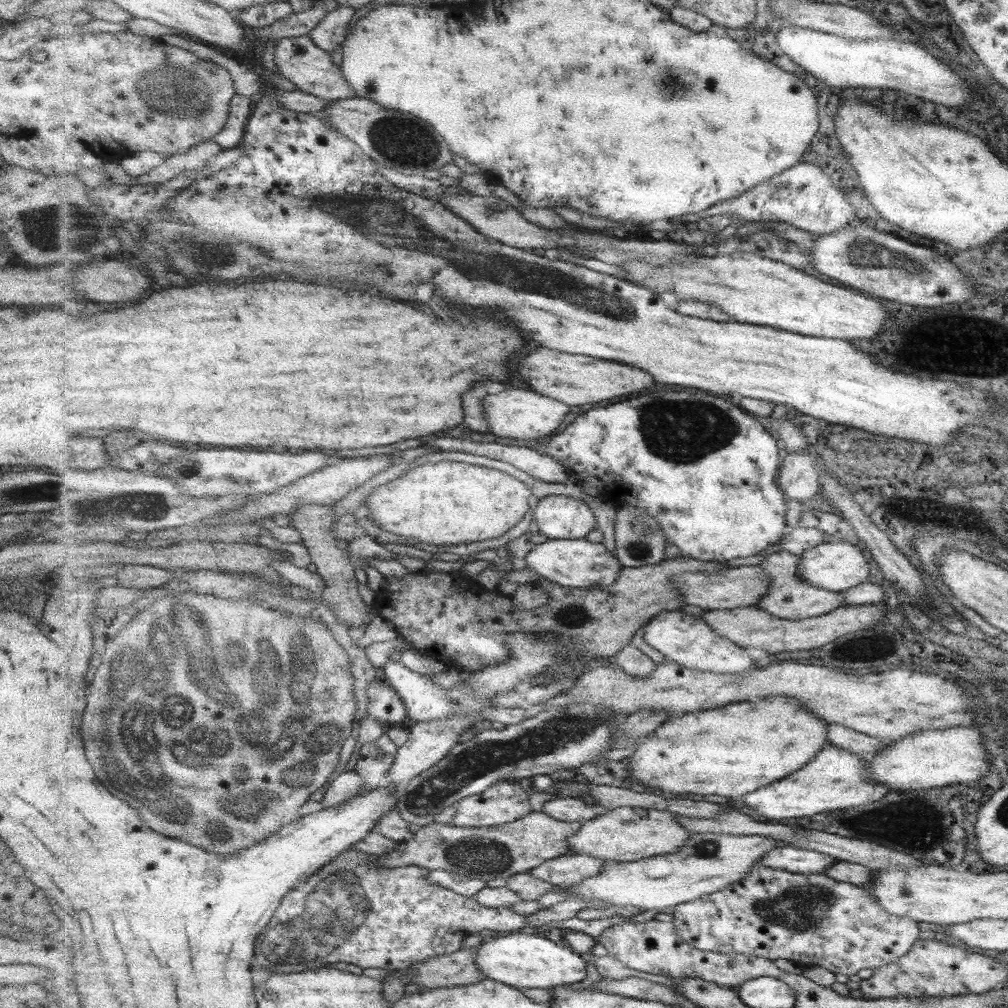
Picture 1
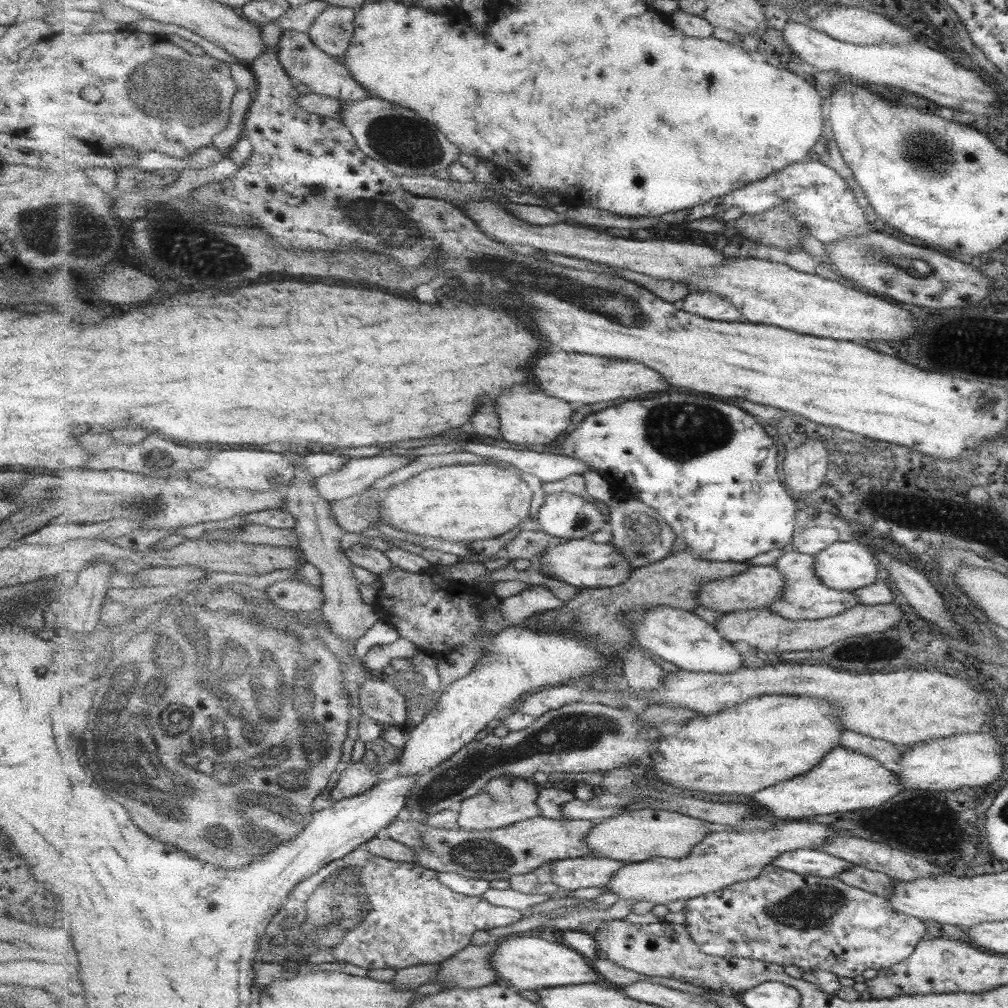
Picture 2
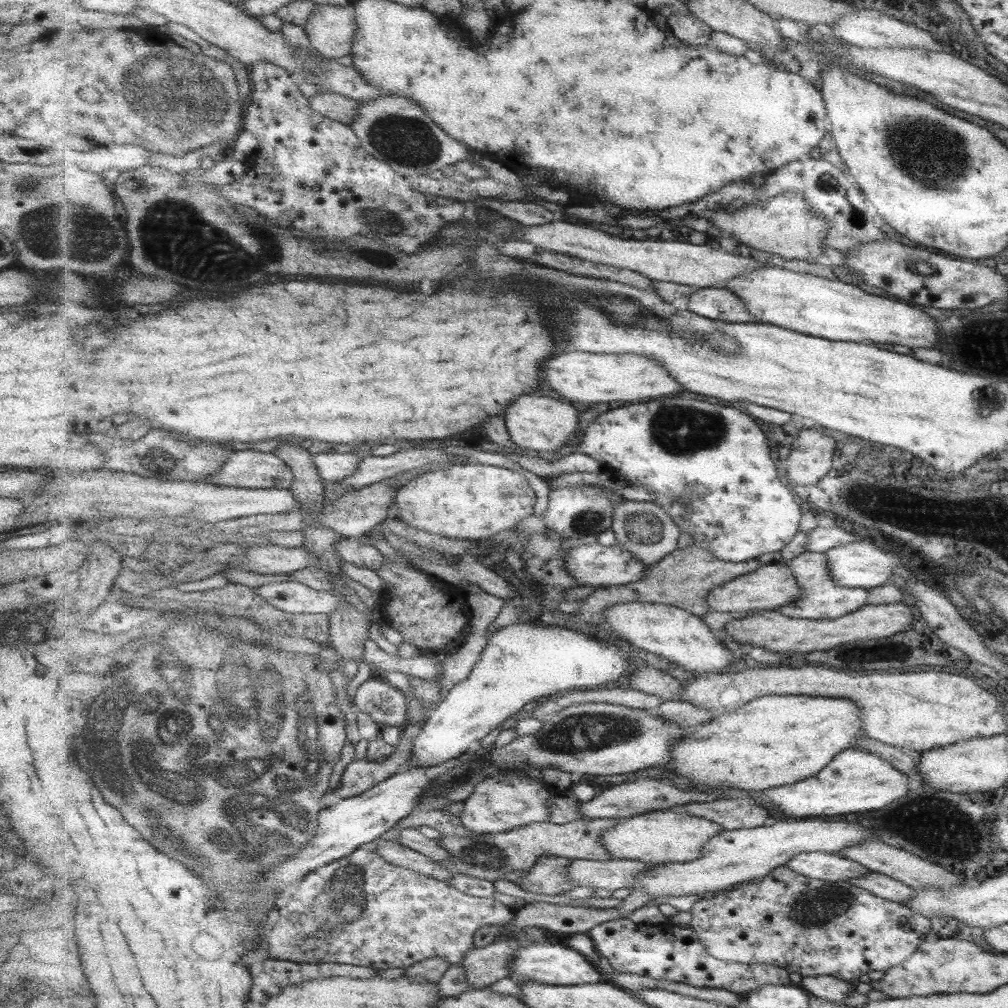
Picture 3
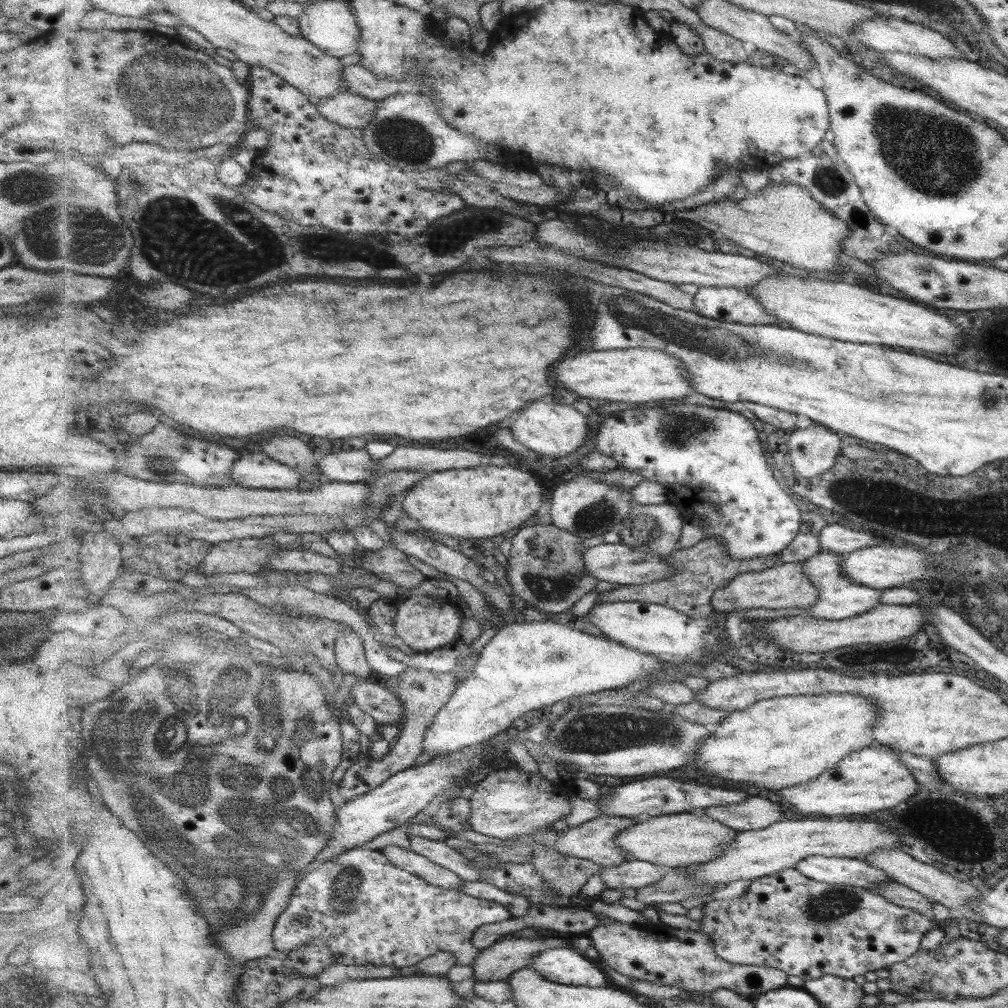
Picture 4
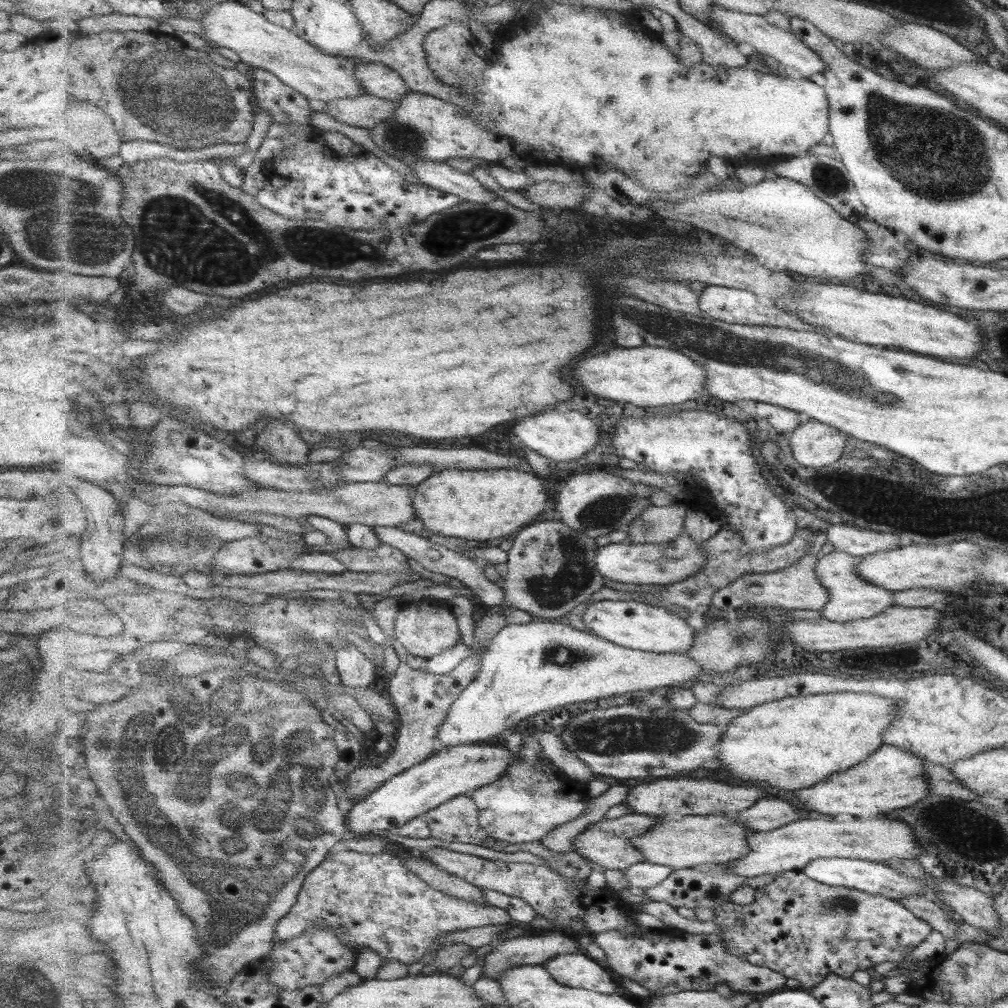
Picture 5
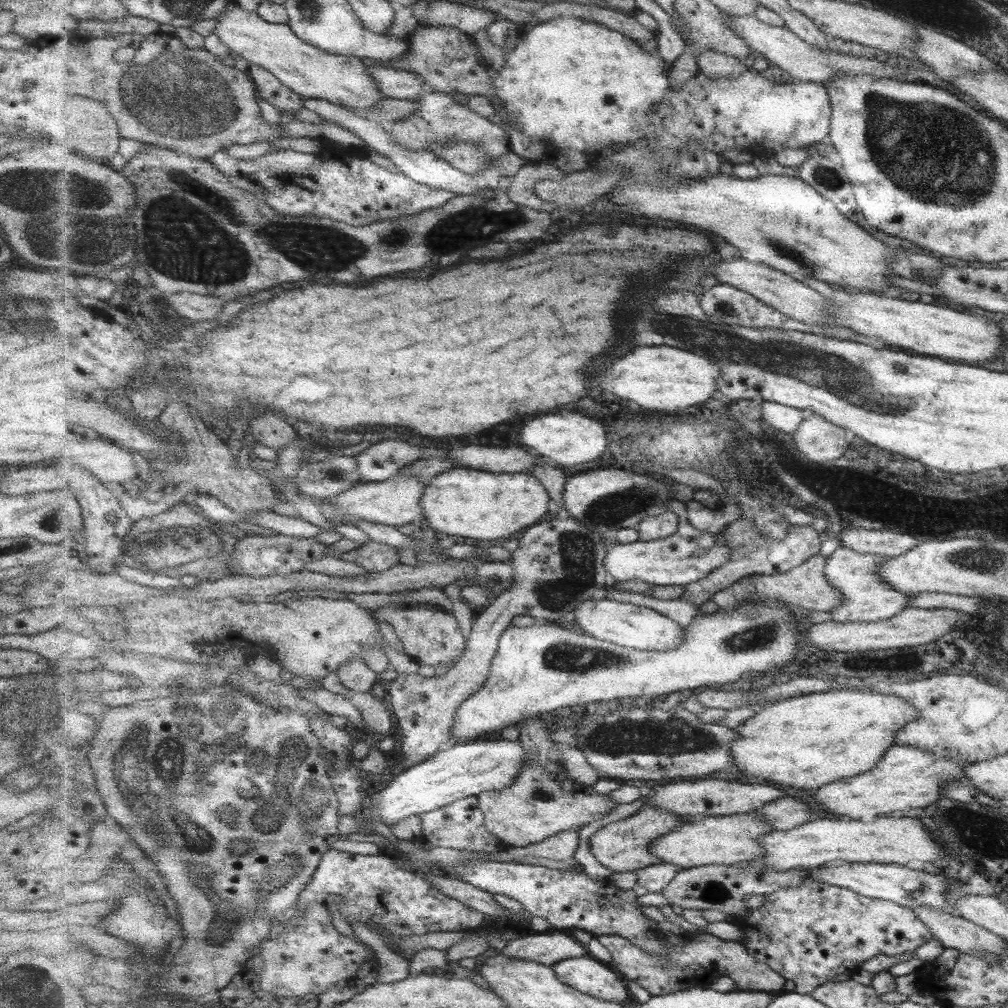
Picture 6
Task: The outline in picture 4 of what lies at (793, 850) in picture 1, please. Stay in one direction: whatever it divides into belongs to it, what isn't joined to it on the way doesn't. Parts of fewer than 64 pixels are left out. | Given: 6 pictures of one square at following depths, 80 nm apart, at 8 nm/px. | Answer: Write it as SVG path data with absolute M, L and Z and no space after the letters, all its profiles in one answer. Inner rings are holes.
M821 854L805 857L797 866L804 875L819 882L847 884L874 892L878 882L888 880L887 874L859 859L827 857Z

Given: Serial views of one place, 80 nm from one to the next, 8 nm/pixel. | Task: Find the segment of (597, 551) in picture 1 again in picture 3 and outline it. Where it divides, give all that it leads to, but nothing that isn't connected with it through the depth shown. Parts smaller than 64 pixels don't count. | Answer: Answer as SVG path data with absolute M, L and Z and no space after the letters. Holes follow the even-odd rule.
M594 543L569 549L566 567L580 582L580 586L610 587L629 585L641 580L646 575L649 566L618 544L603 546L603 544Z

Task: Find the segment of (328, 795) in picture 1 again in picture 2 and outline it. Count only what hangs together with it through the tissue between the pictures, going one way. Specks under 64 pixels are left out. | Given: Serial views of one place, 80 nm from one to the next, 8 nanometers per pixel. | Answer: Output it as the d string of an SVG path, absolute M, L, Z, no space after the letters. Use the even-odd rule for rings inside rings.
M361 761L356 764L350 763L331 791L332 800L335 803L344 798L363 794L378 784L379 772L377 772L377 768L371 768Z

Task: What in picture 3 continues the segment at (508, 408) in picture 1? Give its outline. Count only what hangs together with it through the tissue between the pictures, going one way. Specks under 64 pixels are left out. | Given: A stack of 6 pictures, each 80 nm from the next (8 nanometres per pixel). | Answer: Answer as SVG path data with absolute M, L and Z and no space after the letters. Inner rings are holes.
M523 396L519 402L513 402L507 410L507 426L514 443L521 448L533 448L533 452L543 450L561 450L567 444L573 444L573 436L579 430L579 412L571 404L565 404L555 398L539 398L539 396Z

